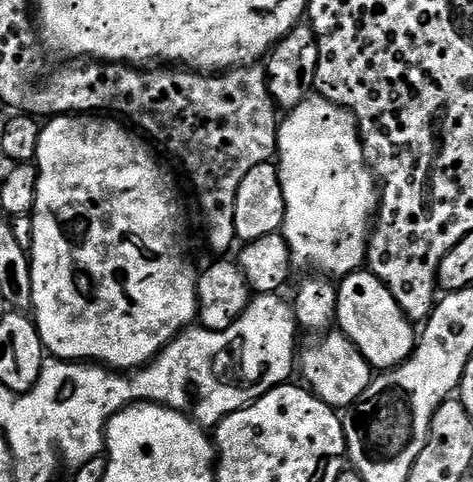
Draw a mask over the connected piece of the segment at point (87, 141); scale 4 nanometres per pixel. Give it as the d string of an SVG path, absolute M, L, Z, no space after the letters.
M66 115L54 117L42 124L35 158L37 198L31 214L33 218L31 316L46 354L52 355L56 360L100 363L114 371L136 371L142 365L148 365L166 345L170 345L183 330L190 328L198 320L199 269L198 266L193 266L193 261L189 258L189 241L185 238L185 213L181 210L181 193L177 190L176 179L165 170L164 163L153 154L152 148L154 149L154 146L140 132L134 131L128 124L109 115Z

